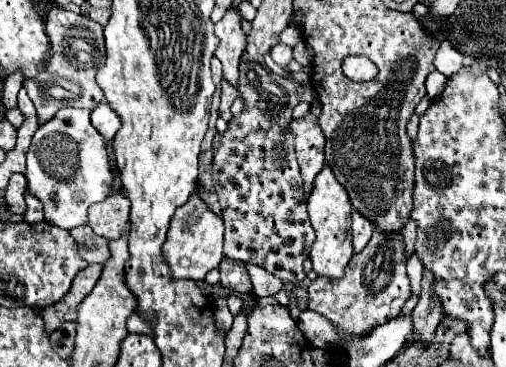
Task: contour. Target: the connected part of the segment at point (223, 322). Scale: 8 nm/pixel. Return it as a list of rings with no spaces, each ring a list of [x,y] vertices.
[[[219,298],[219,300],[215,302],[215,320],[217,320],[219,328],[223,328],[225,332],[229,330],[231,322],[233,322],[233,316],[231,316],[231,312],[229,312],[229,308],[227,308],[227,298]]]

